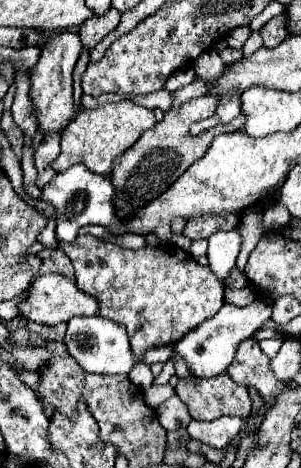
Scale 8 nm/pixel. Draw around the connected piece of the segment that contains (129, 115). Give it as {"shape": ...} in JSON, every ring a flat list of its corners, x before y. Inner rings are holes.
{"shape":[[130,100,124,102,108,102,94,110,80,110,74,120,62,130,62,150,58,158,52,162,52,168,56,172,64,172,74,164,84,164,88,170,96,174,108,174,112,170,112,160,128,150,144,130,150,130,156,124,154,112,148,108,142,108]]}

